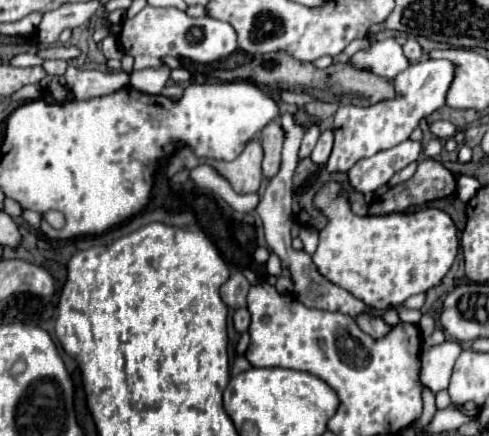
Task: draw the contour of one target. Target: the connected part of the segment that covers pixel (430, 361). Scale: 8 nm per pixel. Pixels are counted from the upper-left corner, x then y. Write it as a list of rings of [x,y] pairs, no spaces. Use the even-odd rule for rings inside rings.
[[[444,341],[442,345],[436,345],[424,351],[422,369],[420,369],[422,385],[426,385],[432,393],[448,389],[452,367],[460,351],[462,347],[454,341]]]

